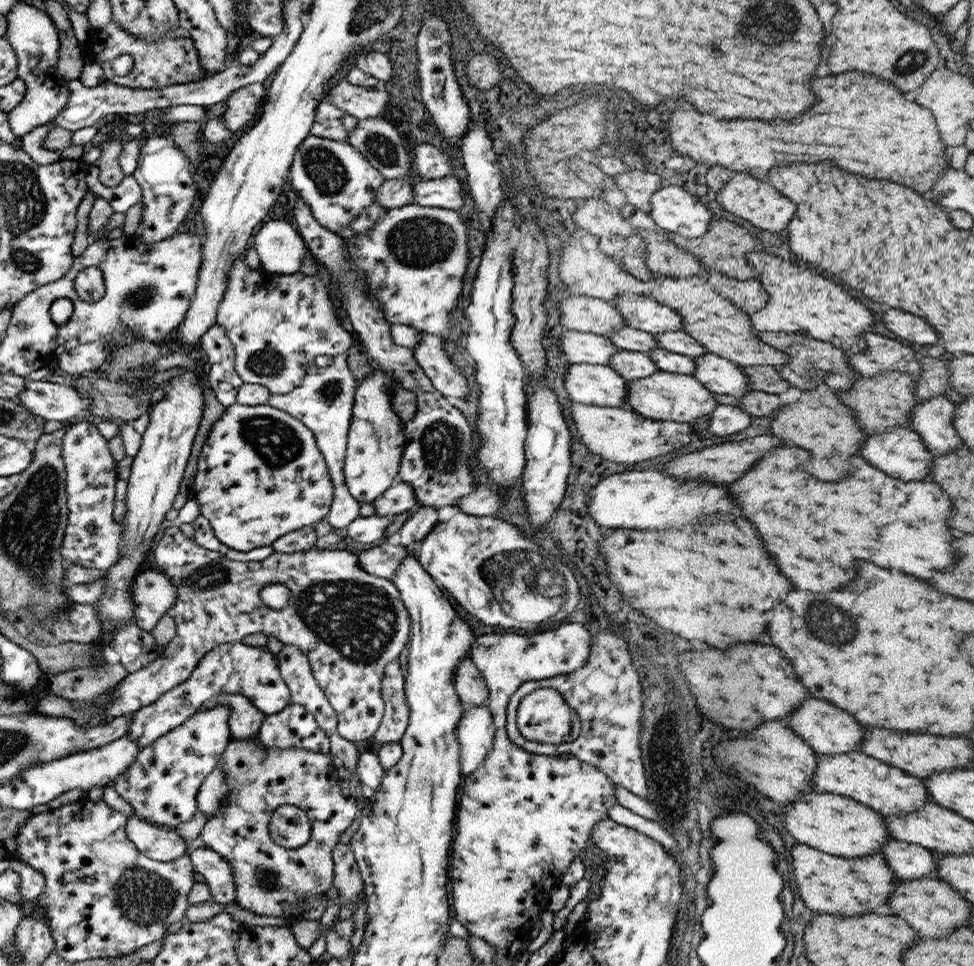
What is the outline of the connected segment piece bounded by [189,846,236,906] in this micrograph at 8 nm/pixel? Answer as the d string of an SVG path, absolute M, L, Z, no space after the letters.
M204 846L197 848L189 857L199 879L205 882L211 890L214 902L224 906L236 903L231 866L223 856Z

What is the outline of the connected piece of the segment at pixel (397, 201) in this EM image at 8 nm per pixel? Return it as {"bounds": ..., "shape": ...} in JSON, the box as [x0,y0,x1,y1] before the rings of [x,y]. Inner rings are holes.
{"bounds":[374,177,415,210],"shape":[[[409,177],[385,179],[376,193],[374,204],[388,210],[410,205],[414,199],[414,185],[415,181]]]}

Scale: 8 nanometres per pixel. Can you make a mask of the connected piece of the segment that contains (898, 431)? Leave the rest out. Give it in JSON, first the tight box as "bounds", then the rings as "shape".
{"bounds":[859,426,935,482],"shape":[[[908,426],[887,428],[882,434],[872,434],[865,440],[859,453],[876,469],[904,482],[928,480],[935,456],[916,431]]]}

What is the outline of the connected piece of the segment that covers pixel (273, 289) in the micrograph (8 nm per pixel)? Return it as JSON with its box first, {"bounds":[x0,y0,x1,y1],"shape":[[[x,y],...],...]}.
{"bounds":[216,258,352,394],"shape":[[[245,258],[234,260],[228,273],[227,292],[217,313],[216,324],[226,329],[226,338],[235,350],[235,369],[244,383],[265,386],[271,394],[288,394],[299,387],[307,376],[307,366],[317,356],[336,357],[352,347],[352,336],[340,323],[331,295],[323,278],[296,272],[273,275],[247,268]]]}

